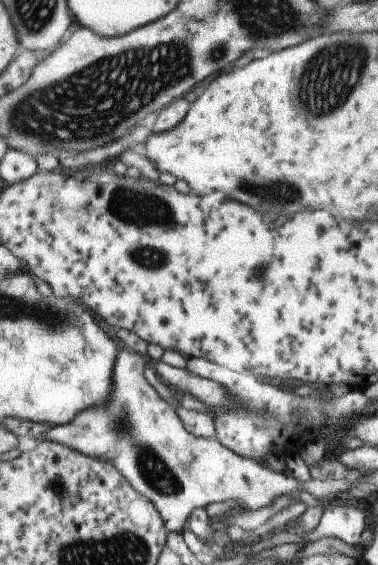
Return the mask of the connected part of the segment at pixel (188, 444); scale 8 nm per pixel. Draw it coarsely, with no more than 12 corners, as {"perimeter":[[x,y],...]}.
{"perimeter":[[121,346],[110,399],[51,440],[110,462],[171,532],[359,479],[301,481],[191,434]]}

